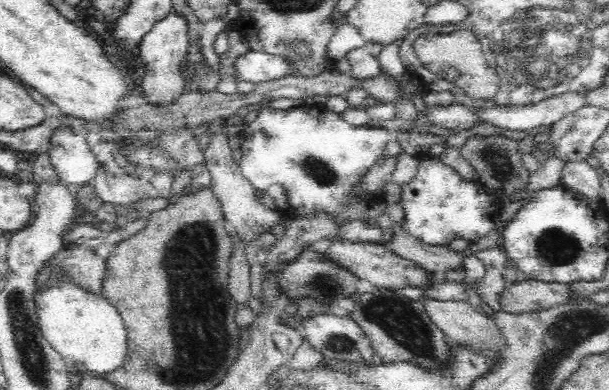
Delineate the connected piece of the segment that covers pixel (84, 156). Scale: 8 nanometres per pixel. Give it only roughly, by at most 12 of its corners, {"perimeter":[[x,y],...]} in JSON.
{"perimeter":[[60,127],[50,161],[69,188],[95,179],[99,163],[82,135]]}

